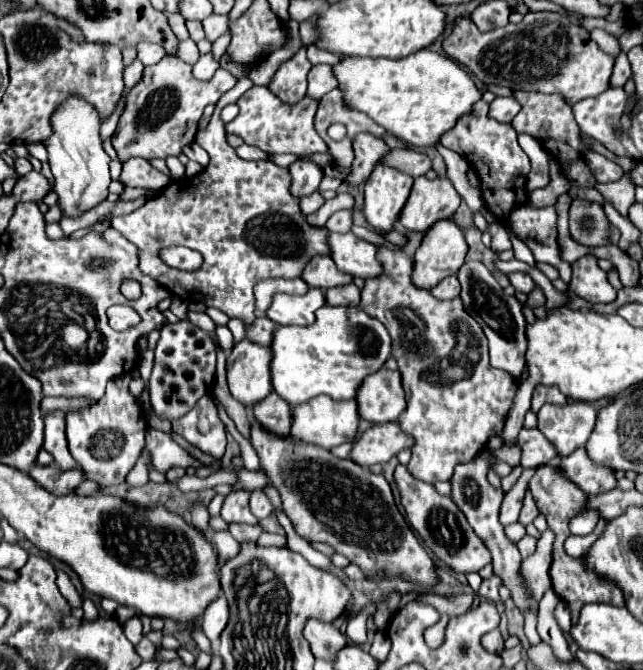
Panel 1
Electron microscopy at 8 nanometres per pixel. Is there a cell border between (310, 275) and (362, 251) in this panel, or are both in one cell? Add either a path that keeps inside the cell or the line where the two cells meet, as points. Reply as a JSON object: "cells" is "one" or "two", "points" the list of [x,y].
{"cells":"two","points":[[329,254],[339,271],[350,273],[354,277]]}

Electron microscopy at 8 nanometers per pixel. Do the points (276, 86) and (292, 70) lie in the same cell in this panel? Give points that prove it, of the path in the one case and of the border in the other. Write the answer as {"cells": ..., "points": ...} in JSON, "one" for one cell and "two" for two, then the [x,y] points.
{"cells":"one","points":[[283,75]]}

